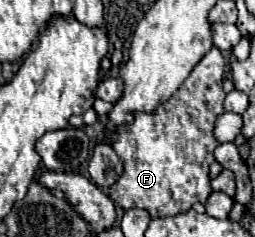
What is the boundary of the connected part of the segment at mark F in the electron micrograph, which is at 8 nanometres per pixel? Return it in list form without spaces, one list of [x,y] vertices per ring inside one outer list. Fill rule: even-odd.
[[[212,48],[190,72],[184,84],[172,94],[170,100],[160,104],[154,112],[134,112],[134,120],[130,124],[120,124],[118,128],[104,134],[106,142],[116,150],[124,164],[122,176],[108,188],[108,196],[124,210],[144,208],[152,218],[158,216],[174,216],[178,212],[186,212],[196,202],[206,202],[210,196],[210,176],[208,168],[214,162],[214,148],[218,140],[214,138],[214,120],[224,112],[226,92],[222,90],[226,60],[220,50]]]

